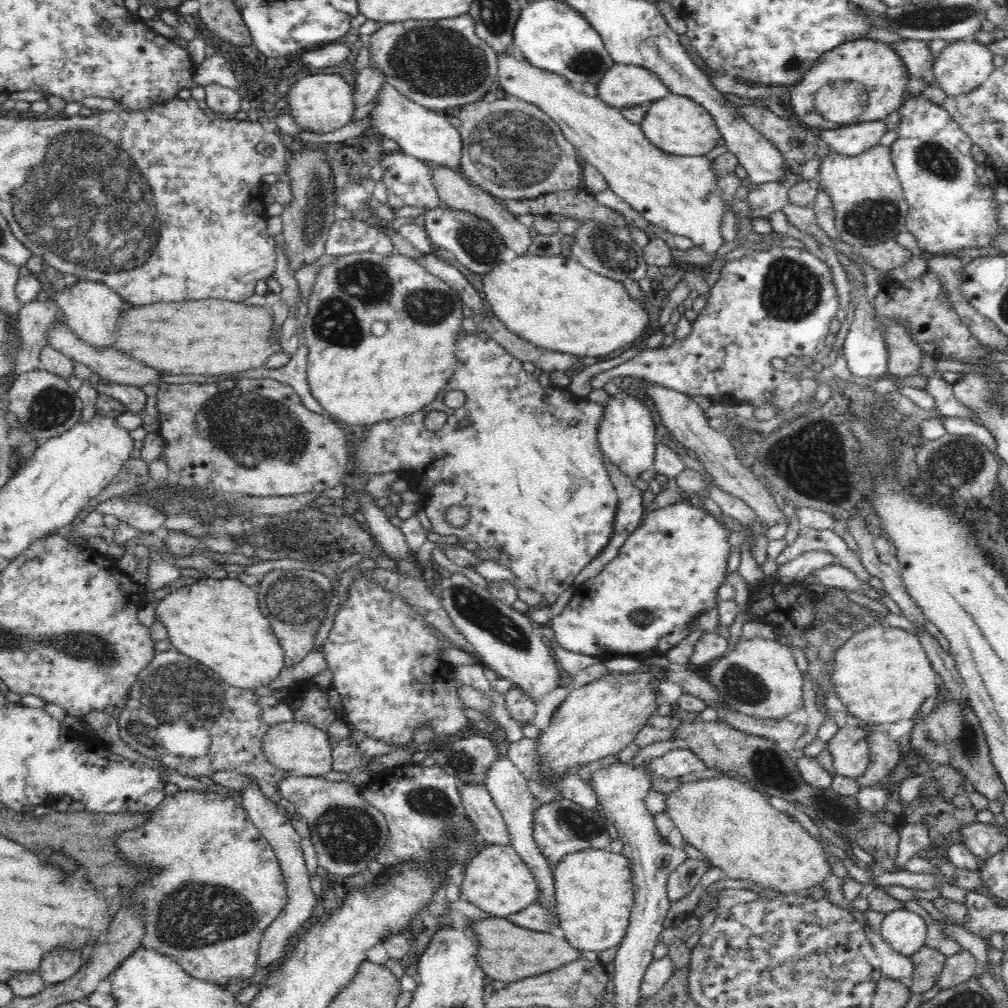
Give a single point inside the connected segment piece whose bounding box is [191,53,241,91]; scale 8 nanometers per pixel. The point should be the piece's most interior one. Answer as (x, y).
(214, 70)

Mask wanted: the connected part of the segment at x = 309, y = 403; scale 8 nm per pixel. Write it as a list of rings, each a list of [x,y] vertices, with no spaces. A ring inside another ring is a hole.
[[[306,346],[298,348],[298,351],[290,358],[290,362],[282,368],[252,368],[252,370],[244,370],[244,372],[230,372],[228,377],[260,379],[270,378],[280,383],[292,386],[296,394],[303,401],[303,405],[312,412],[321,414],[326,418],[330,418],[329,414],[325,412],[320,403],[312,396],[310,392],[310,385],[308,385],[308,348]]]

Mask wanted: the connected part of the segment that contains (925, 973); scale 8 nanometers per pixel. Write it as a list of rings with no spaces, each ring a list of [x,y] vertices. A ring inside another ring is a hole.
[[[924,945],[909,957],[913,962],[913,973],[907,981],[909,989],[914,995],[930,990],[939,981],[947,956]]]

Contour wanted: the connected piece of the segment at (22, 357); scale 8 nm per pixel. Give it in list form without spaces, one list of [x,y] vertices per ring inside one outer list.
[[[34,300],[20,310],[18,316],[22,350],[15,354],[15,366],[7,384],[11,384],[22,374],[37,370],[42,350],[48,346],[48,332],[56,324],[57,304],[52,300]]]

